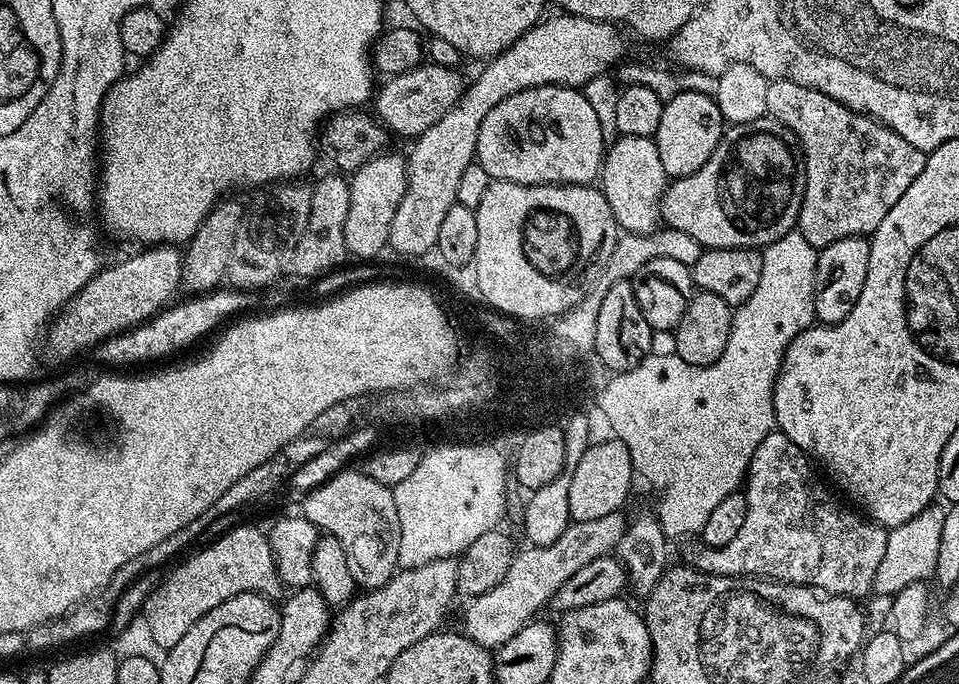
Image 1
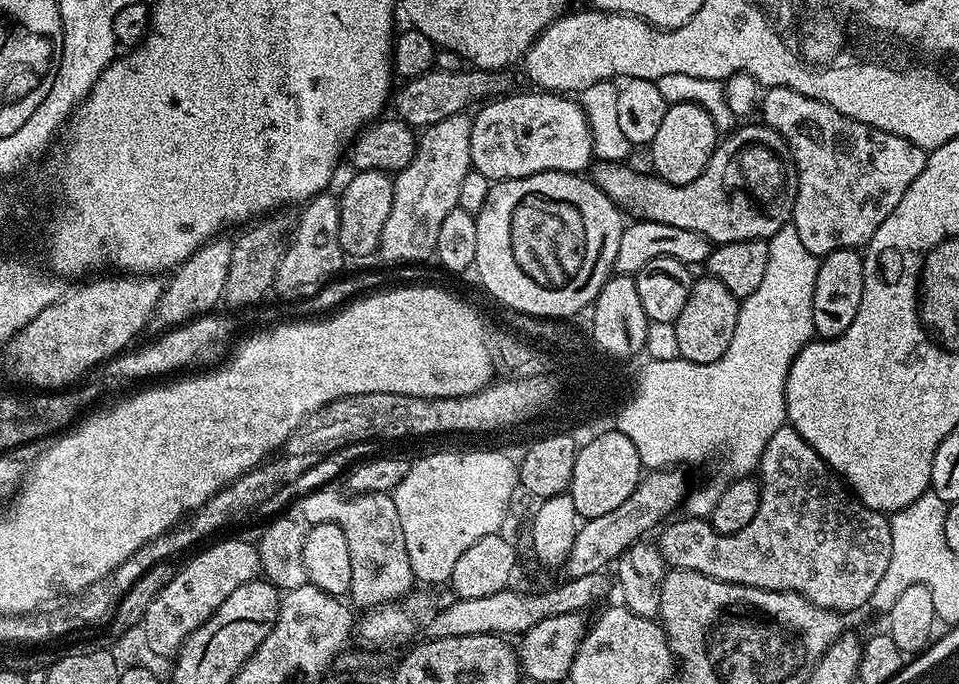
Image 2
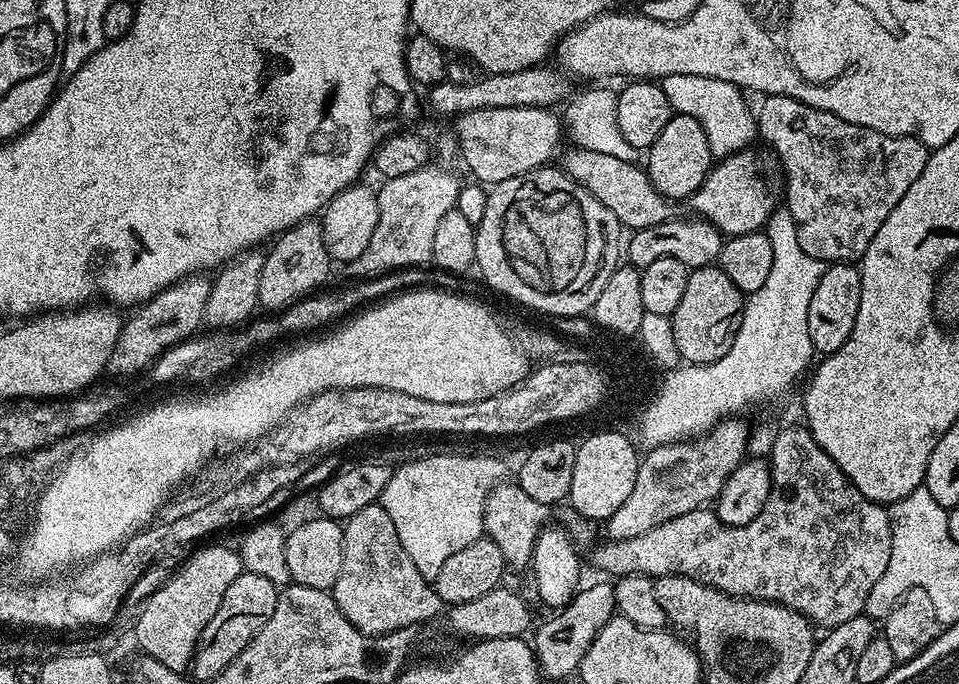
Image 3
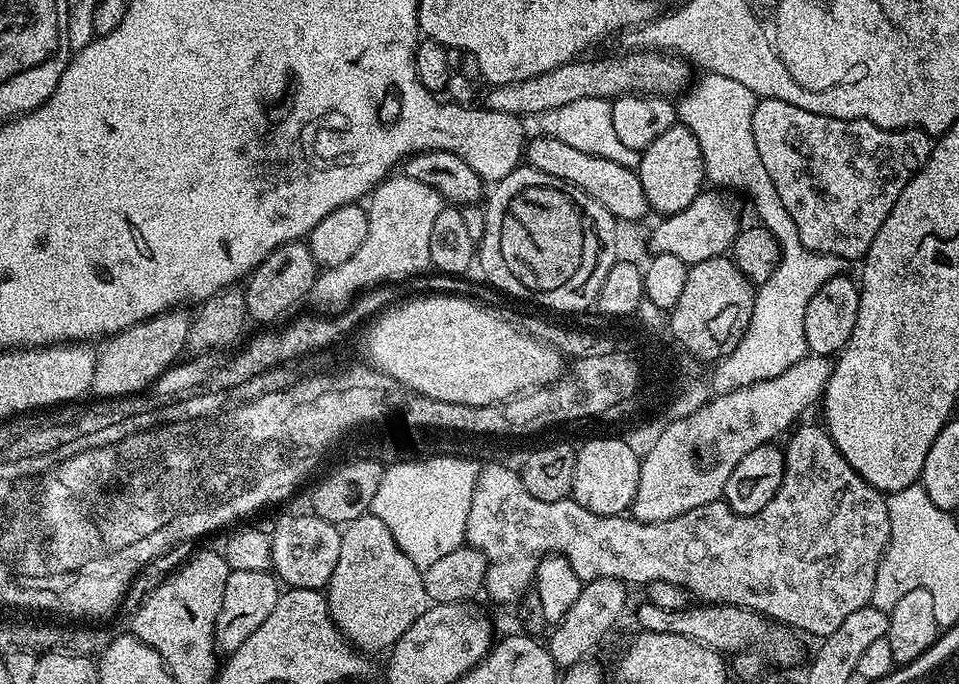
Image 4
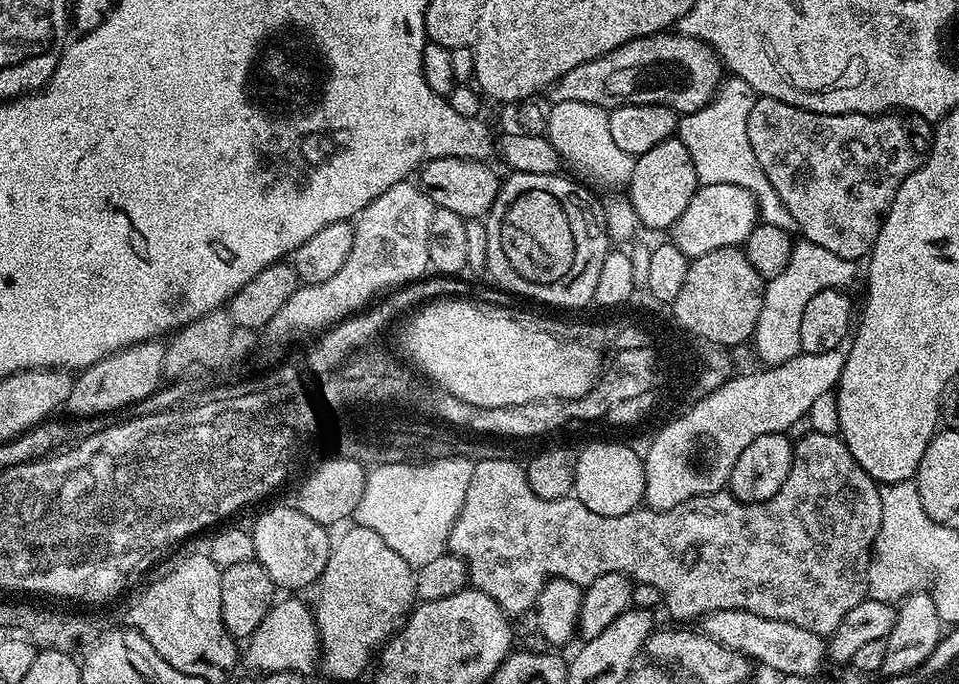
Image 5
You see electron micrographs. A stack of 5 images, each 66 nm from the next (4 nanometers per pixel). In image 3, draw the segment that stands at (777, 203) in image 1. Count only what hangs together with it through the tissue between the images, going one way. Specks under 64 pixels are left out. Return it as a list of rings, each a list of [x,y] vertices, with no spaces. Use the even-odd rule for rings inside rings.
[[[569,147],[569,152],[563,153],[562,171],[574,182],[578,182],[602,206],[606,206],[618,218],[625,229],[635,230],[646,226],[658,226],[658,222],[669,219],[673,215],[673,205],[654,190],[648,178],[648,173],[639,163],[622,162],[622,158],[613,158],[610,154],[598,154],[598,150]],[[752,150],[735,152],[713,163],[707,178],[690,198],[690,205],[697,217],[709,220],[725,237],[761,231],[767,225],[774,201],[768,193],[768,184],[756,165]]]

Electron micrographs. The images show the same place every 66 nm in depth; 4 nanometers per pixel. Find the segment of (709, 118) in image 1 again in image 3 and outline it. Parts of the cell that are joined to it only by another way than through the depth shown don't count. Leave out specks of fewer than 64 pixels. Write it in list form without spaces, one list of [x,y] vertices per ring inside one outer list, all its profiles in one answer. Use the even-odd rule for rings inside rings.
[[[673,114],[670,122],[666,122],[662,134],[658,134],[652,147],[647,149],[646,156],[648,178],[654,190],[658,190],[658,194],[665,196],[669,202],[687,201],[691,198],[698,190],[698,186],[702,186],[714,163],[709,143],[706,142],[706,130],[702,130],[698,118],[679,114]]]

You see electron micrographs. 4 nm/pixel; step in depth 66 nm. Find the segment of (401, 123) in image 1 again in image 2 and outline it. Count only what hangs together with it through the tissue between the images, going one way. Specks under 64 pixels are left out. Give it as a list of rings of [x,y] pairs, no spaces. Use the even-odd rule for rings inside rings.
[[[433,70],[421,76],[415,76],[403,85],[405,88],[401,92],[399,89],[395,93],[395,115],[413,129],[429,128],[431,124],[442,122],[442,118],[467,113],[471,104],[479,105],[481,102],[487,102],[507,93],[509,91],[508,80],[504,76],[507,75],[500,70],[461,70],[458,72]]]

